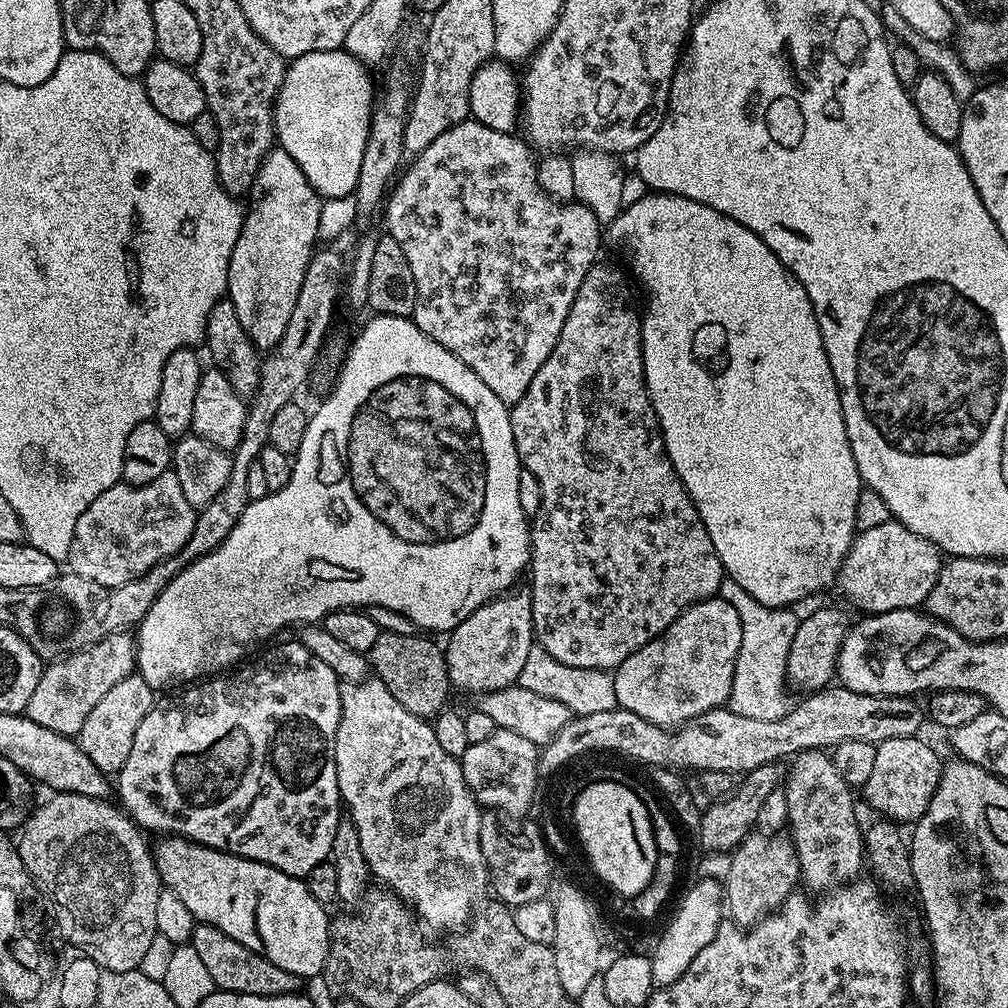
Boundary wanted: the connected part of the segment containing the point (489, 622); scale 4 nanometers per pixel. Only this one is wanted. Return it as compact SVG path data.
M509 590L503 596L486 602L470 618L466 618L458 627L447 633L448 644L443 645L444 661L448 671L448 683L460 692L476 692L483 694L509 688L517 683L522 674L522 666L526 663L526 654L530 654L534 643L532 631L532 593L524 590Z

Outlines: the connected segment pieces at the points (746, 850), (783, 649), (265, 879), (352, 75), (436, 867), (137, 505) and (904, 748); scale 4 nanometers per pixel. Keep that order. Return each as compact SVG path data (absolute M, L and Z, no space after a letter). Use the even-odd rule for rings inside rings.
M753 831L735 848L731 857L730 874L722 881L722 887L727 915L738 925L751 926L771 916L801 883L800 863L791 835Z
M727 578L720 583L718 596L730 602L730 606L738 610L738 618L742 618L742 646L738 646L734 682L730 686L730 698L726 706L734 714L743 714L745 718L781 720L790 709L788 655L790 644L794 642L794 630L798 630L801 617L795 616L791 607L762 606L758 598L750 598L750 594L746 594L738 582Z
M165 835L154 844L156 869L161 885L167 891L178 894L178 898L202 924L218 926L222 934L230 934L234 942L250 946L262 958L270 958L274 966L282 966L290 974L307 978L319 977L326 966L332 937L332 920L329 909L310 894L307 883L299 876L291 876L269 864L257 860L247 860L241 856L231 856L228 852L219 852L216 848L207 848L205 844L195 844L184 836Z
M339 48L330 50L329 52L311 52L310 54L302 54L295 57L285 67L284 81L276 95L276 102L272 110L272 120L276 123L276 140L279 147L286 150L286 154L290 154L290 158L294 158L294 162L298 162L298 166L302 166L302 174L306 174L306 178L310 182L310 186L314 186L321 198L324 200L342 200L351 197L356 191L356 183L358 182L358 170L362 166L362 154L366 150L366 138L368 131L372 125L372 105L374 103L374 91L372 92L372 76L369 65L364 64L358 58L354 58L349 52Z
M369 678L359 680L357 684L341 683L340 697L342 698L342 714L334 742L338 790L343 807L346 809L347 819L351 820L352 825L358 830L358 842L362 842L362 854L366 854L369 873L375 879L377 876L384 883L381 885L387 891L399 896L419 917L425 929L433 928L436 932L452 932L448 934L459 933L471 921L478 905L485 899L483 896L489 895L490 892L488 867L486 858L482 858L482 842L478 838L482 805L476 801L474 794L466 786L466 778L462 774L459 759L446 754L446 750L442 750L438 738L434 738L431 723L427 719L410 714L410 710L406 710L406 706L402 706L402 702L398 702L398 698L394 698L394 694L390 694L390 690L386 690L386 686L380 680Z
M172 470L164 472L162 478L154 478L154 482L146 482L146 486L135 488L123 482L110 486L110 490L98 494L94 502L82 510L82 518L78 518L78 526L74 526L74 542L70 542L67 567L82 578L90 578L90 582L98 582L98 586L122 586L182 550L190 534L194 534L196 513L197 509L182 494L181 483Z
M914 735L890 738L877 744L874 770L870 770L870 778L866 778L862 786L865 802L874 811L880 812L876 814L893 822L919 820L921 814L927 810L930 798L934 798L934 790L940 781L942 759L926 741L920 739L919 735Z

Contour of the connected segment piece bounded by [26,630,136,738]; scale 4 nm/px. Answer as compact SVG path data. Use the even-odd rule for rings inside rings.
M131 631L115 632L102 638L80 652L72 652L53 660L38 678L34 694L30 694L26 714L38 726L54 730L63 736L79 737L82 722L86 722L90 710L122 678L133 675L136 667L136 641Z

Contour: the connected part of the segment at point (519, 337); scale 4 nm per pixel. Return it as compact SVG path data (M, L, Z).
M474 119L463 120L458 126L446 130L446 134L438 134L426 150L422 150L403 169L402 175L395 181L390 195L383 209L384 220L388 223L386 232L401 246L410 264L411 273L414 274L414 284L417 287L416 308L411 314L411 319L421 328L427 336L434 338L438 346L446 346L450 354L462 358L494 394L506 405L514 405L530 390L530 382L534 382L534 374L542 370L542 362L550 358L550 350L558 342L558 334L562 334L562 326L566 322L566 314L570 314L570 306L574 306L574 298L578 294L578 286L582 286L582 278L597 263L602 248L602 225L598 218L585 204L579 202L561 202L548 196L536 177L537 157L533 149L523 139L520 140L512 132L499 132L490 130L482 122Z

